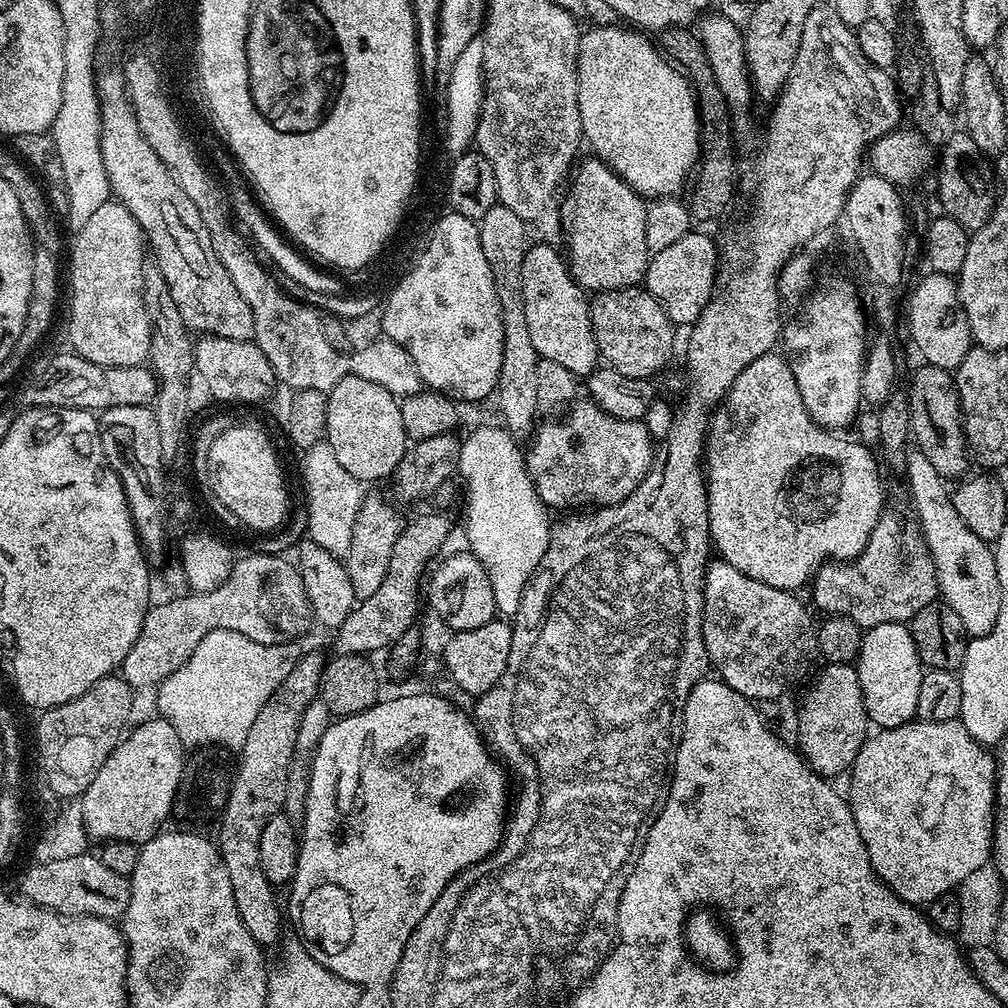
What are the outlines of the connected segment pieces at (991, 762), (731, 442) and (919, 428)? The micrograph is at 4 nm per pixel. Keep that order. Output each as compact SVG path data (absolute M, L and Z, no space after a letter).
M922 719L897 728L873 731L858 750L857 758L850 769L850 777L852 776L850 803L854 822L858 826L858 834L862 834L862 842L868 851L873 870L880 876L880 881L899 900L905 900L907 904L926 906L934 898L959 889L963 880L969 877L974 870L989 863L992 855L992 810L996 807L996 756L988 752L991 751L985 745L979 744L970 734L970 730L966 730L966 726L962 723L950 720L930 722Z
M769 354L758 358L738 374L734 386L730 386L723 400L711 413L708 422L708 438L704 446L708 486L708 532L712 535L712 543L719 559L730 562L734 570L742 570L742 574L758 582L766 582L766 586L800 590L796 588L802 587L803 584L805 587L824 564L850 561L863 550L878 522L880 513L885 511L884 488L880 485L880 472L876 469L876 460L868 449L871 447L859 439L843 440L840 436L843 435L822 428L812 421L802 402L802 394L798 394L798 382L794 382L794 374L783 355Z
M925 363L912 376L912 385L907 385L909 414L911 418L911 439L915 447L926 454L927 461L943 478L963 477L969 471L970 453L964 438L964 422L960 415L960 395L956 389L953 373Z

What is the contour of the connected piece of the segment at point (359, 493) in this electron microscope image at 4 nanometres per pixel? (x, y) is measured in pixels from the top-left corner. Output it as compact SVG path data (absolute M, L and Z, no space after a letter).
M327 439L317 442L312 448L303 453L304 456L304 492L308 495L308 533L307 535L322 550L331 552L333 556L343 557L350 550L350 538L354 538L354 522L358 518L360 503L366 492L362 490L361 481L356 480L339 464L334 455L334 446L330 446Z

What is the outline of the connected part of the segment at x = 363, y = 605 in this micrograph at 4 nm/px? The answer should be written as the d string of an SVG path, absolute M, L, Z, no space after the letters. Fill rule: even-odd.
M428 510L428 513L412 520L410 518L405 523L398 540L394 542L386 577L381 586L368 599L360 600L337 628L332 649L335 655L369 655L382 648L387 649L415 625L418 600L422 598L420 578L423 574L425 577L428 568L428 565L425 565L441 550L452 530L449 518L447 513Z

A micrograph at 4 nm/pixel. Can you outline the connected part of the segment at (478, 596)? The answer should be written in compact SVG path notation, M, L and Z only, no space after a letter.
M467 550L456 552L453 556L448 556L436 569L431 569L430 578L432 581L427 581L426 588L432 593L427 593L426 600L432 603L432 608L449 624L449 629L465 632L466 630L474 630L478 626L486 626L486 622L490 622L497 615L496 603L494 602L494 590L490 590L490 578L488 572L482 566L482 562L478 562L478 558L473 556Z

